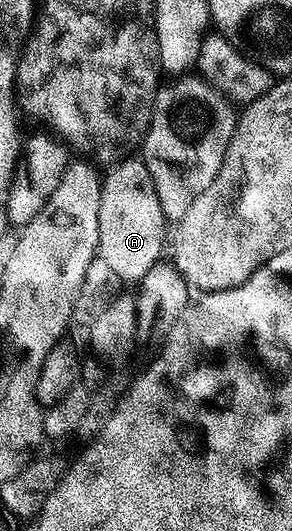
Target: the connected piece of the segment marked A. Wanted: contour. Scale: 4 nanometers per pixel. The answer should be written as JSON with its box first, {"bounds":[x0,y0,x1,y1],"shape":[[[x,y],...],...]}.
{"bounds":[98,158,166,282],"shape":[[[125,158],[113,163],[107,173],[103,173],[100,185],[102,198],[98,206],[98,242],[102,258],[118,274],[121,282],[143,280],[155,264],[161,263],[166,252],[166,221],[162,202],[154,190],[154,178],[146,170],[143,159]]]}

